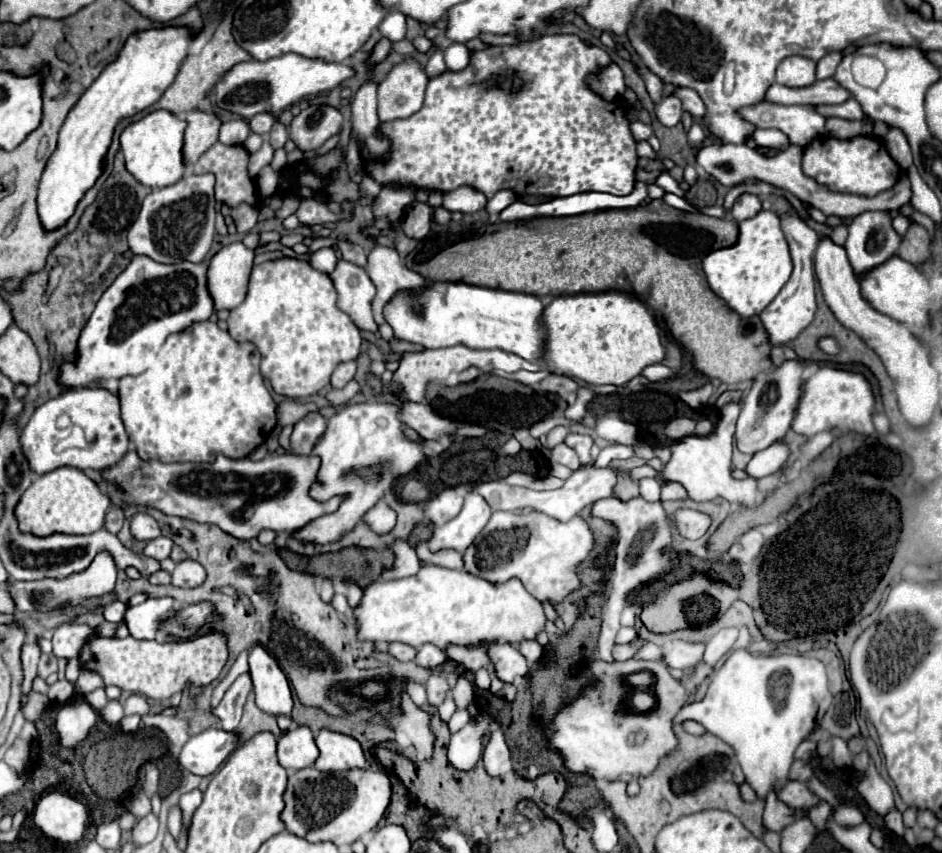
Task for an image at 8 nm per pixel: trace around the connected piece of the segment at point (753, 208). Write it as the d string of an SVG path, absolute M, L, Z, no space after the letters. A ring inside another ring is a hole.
M741 194L731 210L731 214L737 222L753 218L757 212L761 212L761 200L755 194Z

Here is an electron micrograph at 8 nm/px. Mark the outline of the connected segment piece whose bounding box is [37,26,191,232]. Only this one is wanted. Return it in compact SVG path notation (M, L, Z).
M151 28L145 32L131 34L119 52L117 60L111 62L99 78L81 94L77 104L69 110L57 140L57 148L51 154L45 172L41 176L37 194L37 214L41 226L53 232L67 224L75 214L77 204L89 188L95 186L103 172L103 160L111 146L115 126L149 106L153 106L169 84L175 80L179 64L187 56L191 34L187 28Z

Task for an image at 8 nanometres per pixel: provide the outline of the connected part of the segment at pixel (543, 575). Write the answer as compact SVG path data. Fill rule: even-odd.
M493 512L483 532L465 550L465 570L489 582L505 582L519 578L529 594L541 602L559 602L579 586L575 564L587 558L595 546L595 538L581 516L559 522L541 512L513 514Z

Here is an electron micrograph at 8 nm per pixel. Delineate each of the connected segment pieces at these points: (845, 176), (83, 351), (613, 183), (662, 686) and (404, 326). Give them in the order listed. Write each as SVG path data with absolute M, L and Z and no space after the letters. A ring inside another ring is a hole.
M819 136L809 146L805 146L803 172L833 192L871 198L883 190L893 188L893 184L899 180L901 170L897 162L889 156L883 142L877 138L857 136L851 140L837 140Z
M133 256L131 264L115 278L115 282L103 292L101 300L97 302L87 326L81 332L79 348L77 348L77 362L67 362L61 366L61 378L59 382L71 388L83 388L93 382L107 382L107 380L119 380L123 376L135 376L145 370L145 354L155 352L163 346L165 338L173 332L181 332L189 328L193 322L209 320L215 312L213 298L209 296L207 280L205 280L205 268L207 264L193 264L193 262L181 262L181 264L161 264L147 256Z
M545 34L533 40L523 40L519 46L491 46L487 50L473 52L471 64L461 72L443 72L437 78L431 78L425 90L425 102L419 112L405 120L391 120L383 122L379 126L379 132L391 140L391 158L387 162L383 160L365 160L365 172L379 184L401 184L401 186L415 186L423 190L439 190L439 192L451 192L459 186L471 186L479 192L483 192L487 198L491 198L495 192L507 188L513 190L519 198L525 196L573 196L579 192L607 192L615 196L627 196L633 192L635 186L635 168L637 168L637 152L635 152L635 140L629 130L629 120L625 116L625 106L621 100L605 102L601 96L597 96L587 84L585 76L591 72L597 72L599 68L607 66L611 62L609 54L603 48L587 46L579 36L573 34Z
M595 658L589 664L593 682L583 686L579 696L565 702L555 718L543 724L543 734L547 738L547 748L561 754L563 764L569 772L589 774L595 780L633 780L639 776L649 776L657 762L675 750L677 738L671 730L673 716L687 700L687 692L679 680L671 678L669 670L659 662L649 660L629 660L629 662L605 662ZM651 670L655 674L653 692L657 696L657 708L649 714L625 714L623 702L627 692L623 686L623 676Z
M431 282L421 292L401 290L383 314L397 338L419 344L423 348L447 348L463 344L469 348L501 348L525 360L539 360L545 344L545 328L541 324L543 300L531 294L481 288L465 282Z

